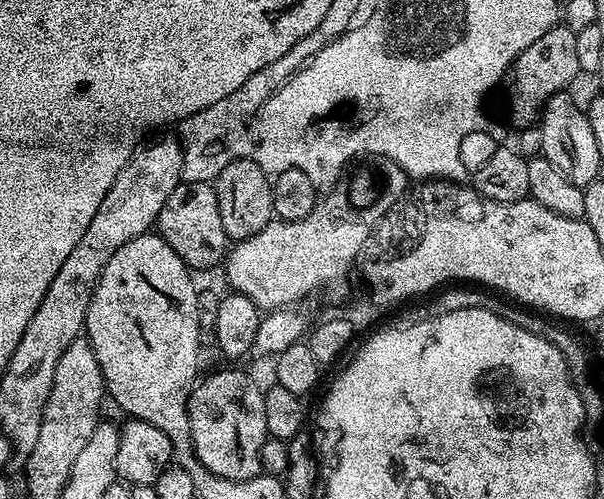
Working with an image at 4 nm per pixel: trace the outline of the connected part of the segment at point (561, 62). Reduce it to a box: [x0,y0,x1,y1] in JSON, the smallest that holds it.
[504,24,579,128]

